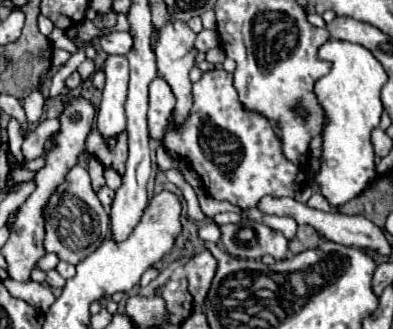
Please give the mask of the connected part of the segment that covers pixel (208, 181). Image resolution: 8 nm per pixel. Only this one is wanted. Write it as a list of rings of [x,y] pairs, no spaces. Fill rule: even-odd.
[[[211,70],[205,72],[201,76],[199,82],[193,84],[193,110],[189,114],[189,120],[185,122],[185,126],[179,128],[171,122],[169,124],[169,134],[165,136],[165,148],[177,152],[179,156],[189,156],[193,168],[197,170],[197,174],[203,180],[203,186],[207,190],[209,196],[217,198],[217,200],[227,200],[243,210],[247,208],[257,208],[261,196],[293,196],[297,192],[297,188],[303,188],[307,184],[307,176],[297,170],[297,166],[293,166],[291,162],[285,160],[285,156],[281,154],[281,142],[277,138],[277,130],[273,126],[273,122],[269,122],[267,118],[261,118],[257,114],[249,114],[247,110],[241,110],[241,104],[237,102],[237,90],[233,88],[233,74],[221,70]]]

